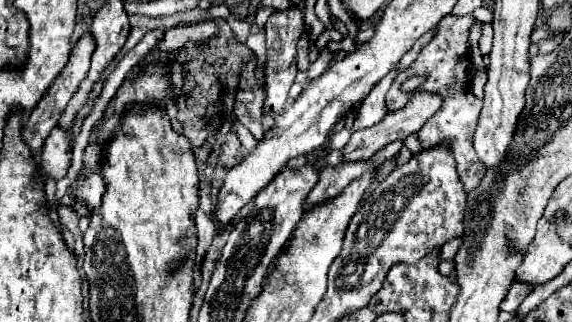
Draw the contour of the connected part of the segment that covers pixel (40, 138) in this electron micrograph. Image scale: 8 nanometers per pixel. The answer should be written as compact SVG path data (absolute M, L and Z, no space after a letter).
M85 33L85 35L79 39L79 43L75 45L75 49L71 51L69 63L67 63L67 65L63 67L63 71L57 75L57 79L55 79L53 85L47 89L47 93L43 95L43 99L35 105L35 109L29 113L29 117L27 117L27 121L25 121L25 127L23 127L23 139L25 139L25 143L31 147L31 151L33 151L35 157L37 157L39 147L43 145L45 137L51 133L53 127L57 127L57 121L59 121L59 117L63 115L63 111L65 111L69 99L71 99L73 93L77 91L79 83L85 79L85 75L87 75L87 71L89 71L93 47L95 47L95 41L93 41L91 33Z

